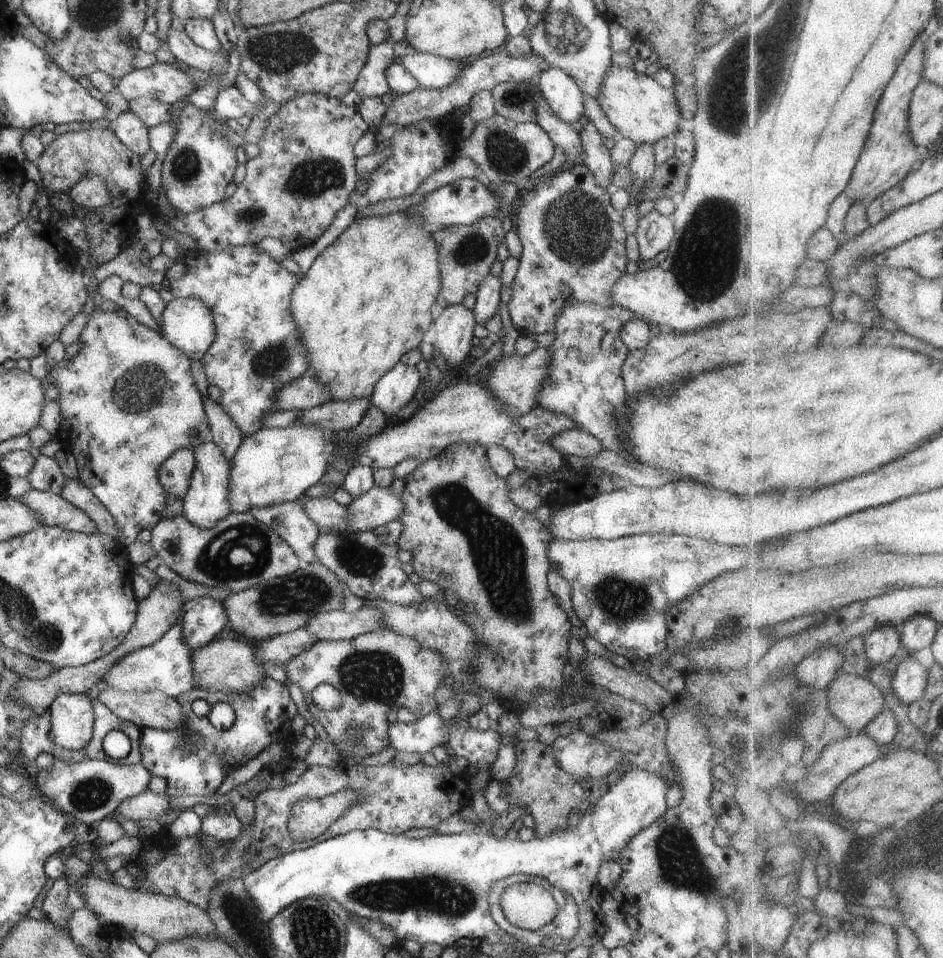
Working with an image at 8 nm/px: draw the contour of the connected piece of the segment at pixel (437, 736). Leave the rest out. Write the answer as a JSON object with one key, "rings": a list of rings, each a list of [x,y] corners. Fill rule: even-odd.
{"rings":[[[430,711],[411,723],[389,723],[388,738],[396,751],[422,754],[443,745],[447,741],[447,731],[441,716]]]}

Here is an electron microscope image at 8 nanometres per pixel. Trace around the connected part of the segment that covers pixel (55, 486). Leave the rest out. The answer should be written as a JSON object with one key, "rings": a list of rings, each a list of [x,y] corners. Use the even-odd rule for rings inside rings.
{"rings":[[[40,455],[34,461],[32,470],[25,477],[32,489],[50,491],[54,494],[59,494],[66,480],[54,457],[46,455]]]}

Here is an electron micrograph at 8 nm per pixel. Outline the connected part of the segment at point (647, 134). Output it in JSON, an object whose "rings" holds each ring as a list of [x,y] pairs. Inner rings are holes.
{"rings":[[[611,66],[604,75],[601,93],[595,99],[618,136],[630,138],[636,145],[654,144],[659,138],[674,136],[685,126],[673,90],[662,87],[649,74],[638,73],[633,67]]]}

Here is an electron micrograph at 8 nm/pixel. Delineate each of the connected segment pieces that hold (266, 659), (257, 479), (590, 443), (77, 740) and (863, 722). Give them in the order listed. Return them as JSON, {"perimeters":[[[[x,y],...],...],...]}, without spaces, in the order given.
{"perimeters":[[[[306,629],[266,637],[253,646],[255,661],[268,677],[287,684],[290,680],[284,666],[293,656],[300,654],[300,651],[308,650],[316,641]]],[[[285,427],[285,428],[261,428],[243,438],[231,460],[229,474],[228,502],[230,506],[242,504],[247,509],[263,509],[264,507],[287,503],[300,498],[310,486],[321,482],[321,478],[327,472],[329,458],[336,453],[336,433],[330,429],[320,427]]],[[[580,428],[559,432],[549,441],[563,457],[567,457],[568,455],[577,457],[594,456],[604,449],[598,438]]],[[[62,693],[49,708],[50,738],[57,747],[79,751],[91,741],[95,714],[86,694]]],[[[842,672],[828,688],[831,711],[848,727],[854,734],[864,731],[865,728],[880,714],[886,710],[887,698],[884,691],[871,679],[864,678],[856,673]]]]}

